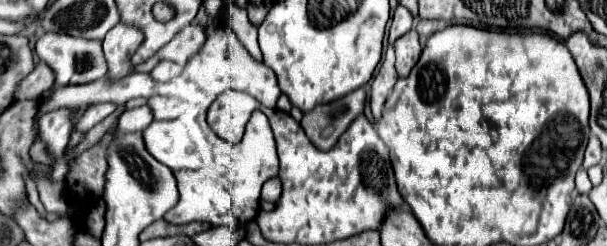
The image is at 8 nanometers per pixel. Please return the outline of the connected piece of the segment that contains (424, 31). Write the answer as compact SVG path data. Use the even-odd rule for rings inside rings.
M418 19L414 27L416 27L418 35L420 35L420 43L424 45L430 35L434 35L436 31L440 31L440 25L442 25L442 21L422 21L422 19Z

